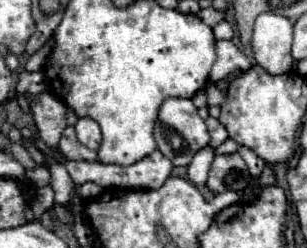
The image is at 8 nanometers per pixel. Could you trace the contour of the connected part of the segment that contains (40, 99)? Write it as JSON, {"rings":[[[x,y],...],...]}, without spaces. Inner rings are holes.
{"rings":[[[39,94],[31,104],[31,110],[33,110],[35,124],[39,128],[41,140],[47,144],[47,148],[57,150],[61,132],[67,126],[63,104],[51,94]]]}

